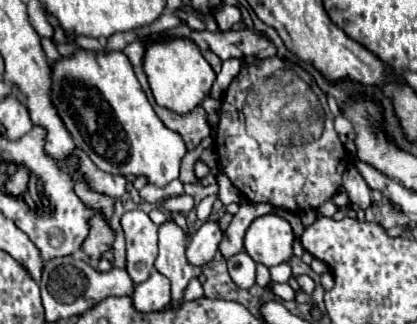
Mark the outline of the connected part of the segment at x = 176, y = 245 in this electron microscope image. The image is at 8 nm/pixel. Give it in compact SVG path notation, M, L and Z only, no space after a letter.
M172 220L158 226L160 254L156 258L156 270L172 282L172 308L180 306L184 288L192 278L202 274L202 266L192 266L186 260L186 232Z

